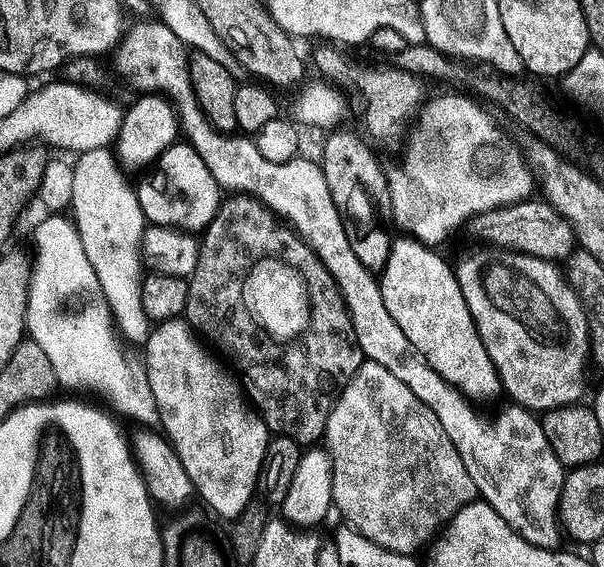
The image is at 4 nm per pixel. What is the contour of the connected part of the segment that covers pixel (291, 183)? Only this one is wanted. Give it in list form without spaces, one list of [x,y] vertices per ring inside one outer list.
[[[153,22],[138,23],[131,31],[129,28],[128,34],[123,38],[113,56],[114,63],[118,66],[116,68],[117,74],[135,92],[153,93],[169,98],[178,112],[180,127],[185,138],[190,146],[196,149],[196,153],[200,153],[200,157],[204,157],[204,165],[208,165],[212,177],[216,177],[223,192],[250,195],[254,199],[259,199],[279,219],[285,221],[298,232],[298,236],[320,257],[320,261],[328,269],[328,273],[332,273],[332,277],[346,302],[346,310],[350,312],[350,323],[354,327],[354,337],[358,340],[358,347],[362,350],[363,356],[369,362],[384,365],[384,369],[388,369],[388,373],[392,373],[392,377],[404,381],[404,385],[408,385],[408,389],[412,389],[412,393],[416,393],[416,397],[420,397],[420,401],[424,401],[424,405],[428,405],[428,409],[432,409],[432,413],[436,413],[440,425],[444,425],[444,433],[448,433],[452,445],[456,445],[456,453],[460,453],[460,458],[464,461],[465,467],[468,468],[468,474],[471,475],[472,481],[476,485],[481,502],[492,505],[492,509],[496,509],[496,513],[500,513],[500,517],[504,517],[504,521],[508,521],[508,525],[512,525],[512,529],[516,533],[520,533],[520,537],[524,537],[524,541],[528,541],[540,549],[559,550],[563,546],[564,532],[558,517],[558,506],[568,471],[562,466],[556,453],[552,453],[552,445],[548,445],[548,437],[542,428],[541,418],[535,412],[528,411],[524,407],[509,405],[510,407],[504,408],[495,419],[489,419],[488,416],[481,415],[474,408],[477,406],[471,400],[460,394],[452,385],[448,385],[448,381],[444,381],[444,377],[440,377],[440,373],[436,373],[426,364],[425,359],[410,344],[408,337],[404,337],[404,329],[400,329],[400,325],[396,325],[396,321],[392,321],[392,313],[388,313],[388,305],[384,305],[381,282],[356,257],[355,250],[352,249],[352,244],[348,239],[342,212],[339,211],[337,202],[332,197],[329,183],[325,180],[325,173],[321,166],[315,161],[313,163],[312,160],[305,159],[305,157],[299,157],[287,163],[273,163],[268,161],[268,157],[264,157],[264,153],[260,153],[258,144],[253,138],[238,137],[242,139],[236,139],[237,137],[233,134],[222,134],[221,131],[218,131],[206,119],[201,105],[198,104],[197,95],[193,91],[187,63],[188,48],[186,44],[182,43],[180,37],[176,37],[176,33],[172,33],[172,29],[168,29],[165,23]]]

